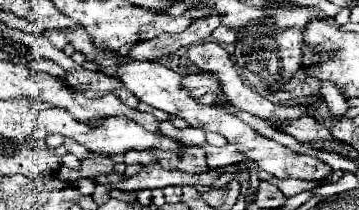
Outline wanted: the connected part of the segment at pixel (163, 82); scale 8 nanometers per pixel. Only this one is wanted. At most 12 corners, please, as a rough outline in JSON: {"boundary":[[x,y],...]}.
{"boundary":[[85,29],[75,49],[143,103],[223,135],[279,179],[325,179],[331,167],[259,135],[153,61],[121,63]]}

